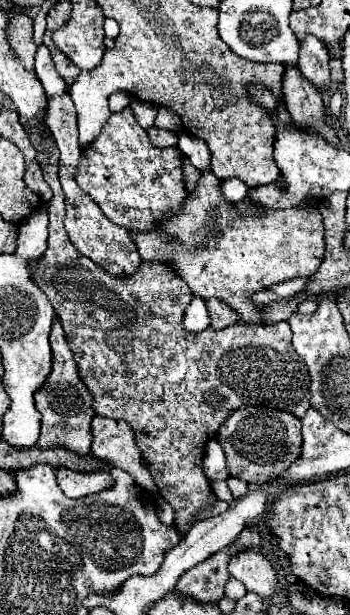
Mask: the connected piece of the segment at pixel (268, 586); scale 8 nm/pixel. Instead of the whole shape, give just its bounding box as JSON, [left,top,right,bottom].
[228,550,278,598]

